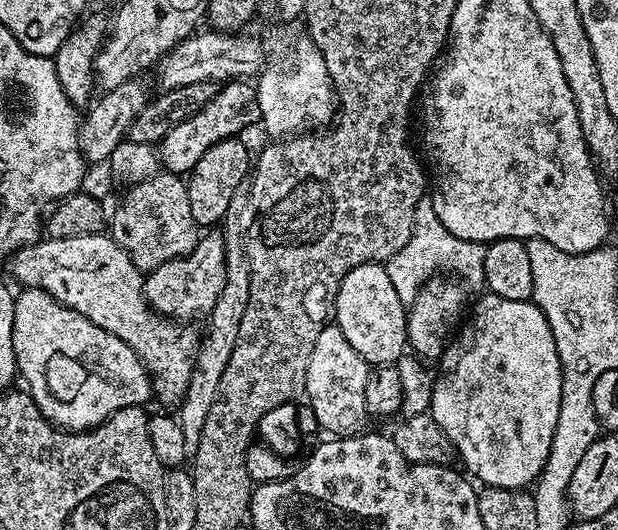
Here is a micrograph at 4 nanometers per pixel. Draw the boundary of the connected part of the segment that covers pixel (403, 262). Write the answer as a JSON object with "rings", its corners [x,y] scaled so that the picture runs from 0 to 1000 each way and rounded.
{"rings":[[[681,375],[673,391],[672,432],[667,436],[667,451],[634,485],[625,491],[623,513],[639,540],[639,553],[652,568],[657,579],[667,577],[670,562],[680,549],[680,542],[691,528],[706,521],[706,515],[728,519],[751,532],[764,526],[769,519],[769,462],[748,449],[738,449],[714,417],[710,417],[699,377]]]}

